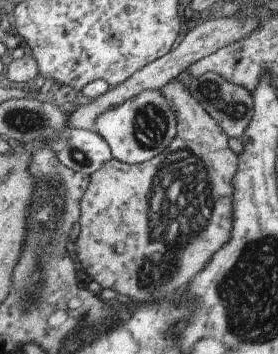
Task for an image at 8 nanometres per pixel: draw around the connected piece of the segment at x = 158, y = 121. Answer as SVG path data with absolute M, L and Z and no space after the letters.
M144 90L133 98L101 113L95 131L111 149L112 157L125 164L139 164L164 151L175 134L175 115L159 90Z

